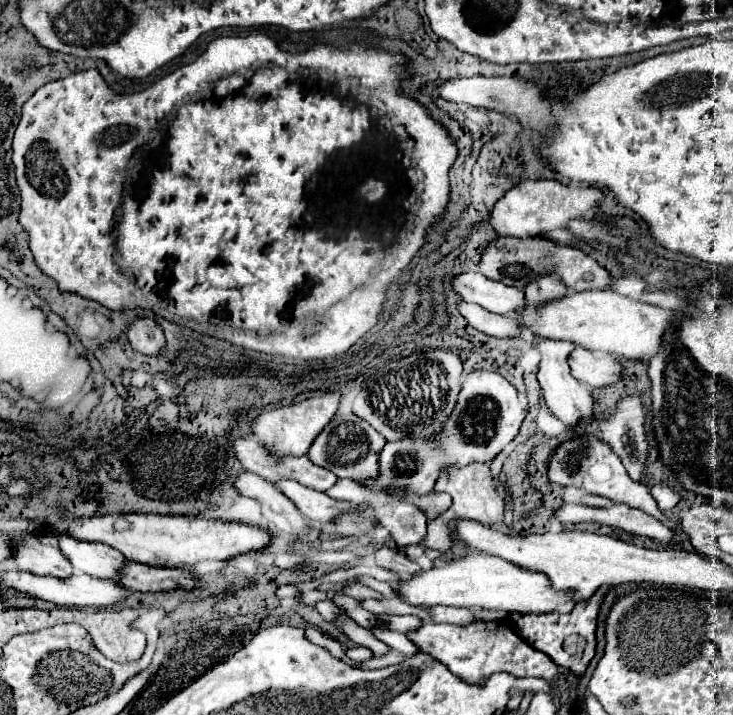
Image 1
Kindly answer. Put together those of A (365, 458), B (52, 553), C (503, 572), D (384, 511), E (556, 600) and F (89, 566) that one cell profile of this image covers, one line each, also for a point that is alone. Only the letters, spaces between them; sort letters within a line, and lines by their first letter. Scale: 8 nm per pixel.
A
B
C E
D
F

